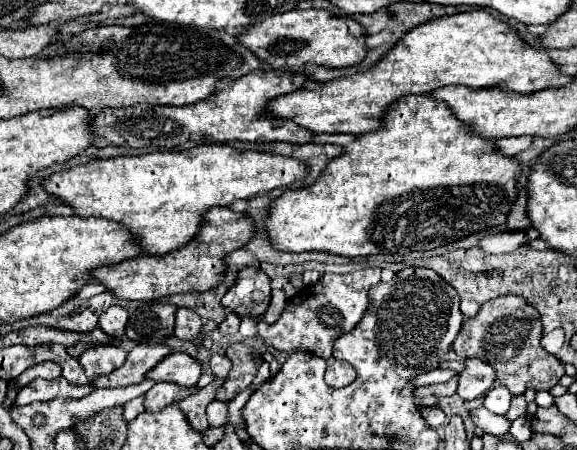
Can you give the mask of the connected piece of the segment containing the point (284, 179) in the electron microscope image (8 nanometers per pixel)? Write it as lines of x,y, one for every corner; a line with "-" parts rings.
197,145
185,151
165,151
149,155
127,155
113,159
95,159
85,165
71,167
61,173
53,173
43,181
43,189
69,205
79,217
103,217
123,225
135,239
141,253
165,255
183,247
199,229
201,215
217,205
227,205
235,199
251,199
259,191
271,191
275,187
291,185
305,177
305,165
297,159
283,155
269,155
257,151
239,151
229,145

